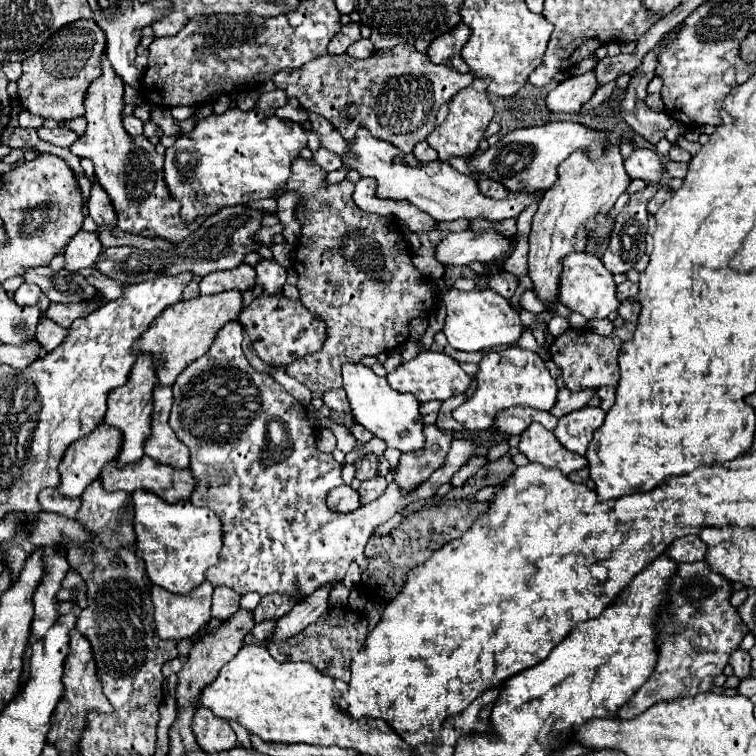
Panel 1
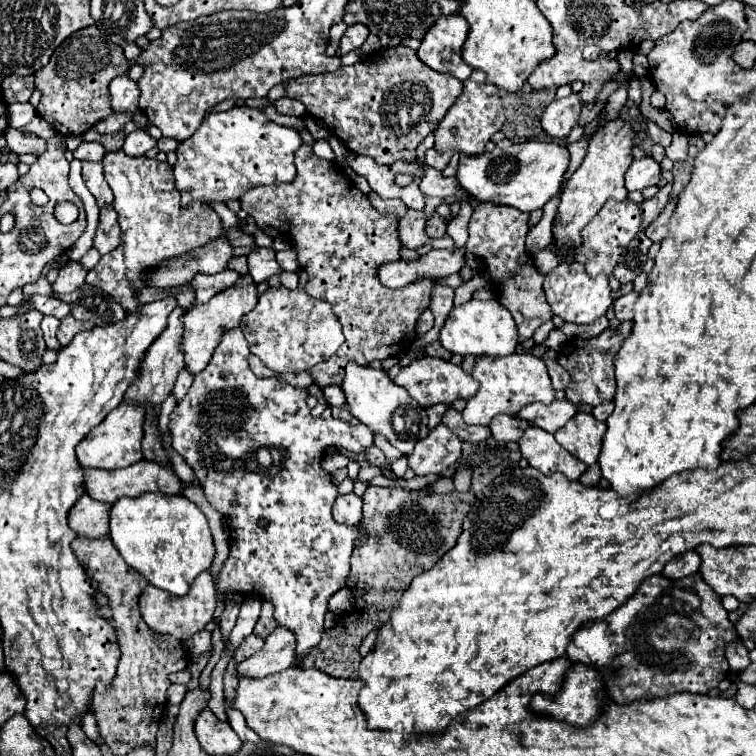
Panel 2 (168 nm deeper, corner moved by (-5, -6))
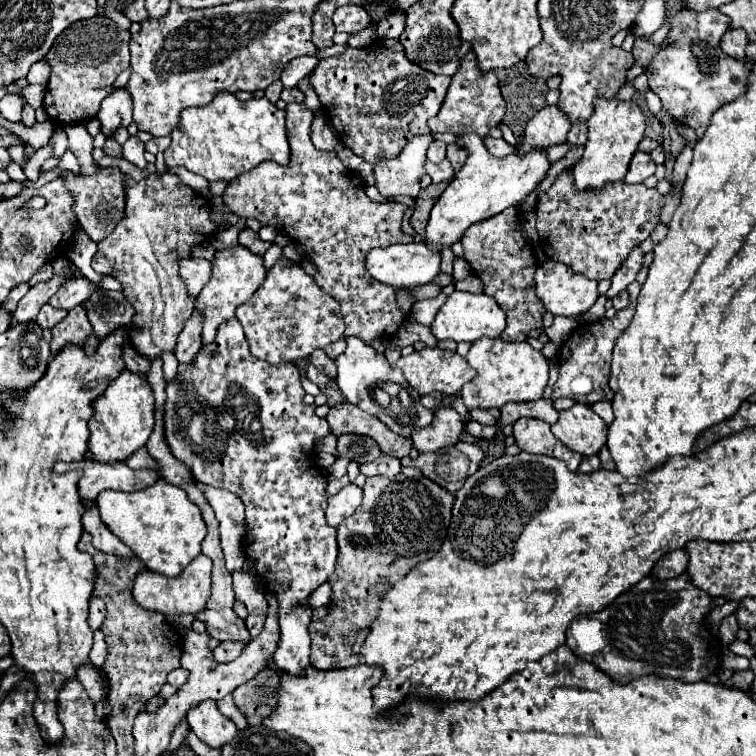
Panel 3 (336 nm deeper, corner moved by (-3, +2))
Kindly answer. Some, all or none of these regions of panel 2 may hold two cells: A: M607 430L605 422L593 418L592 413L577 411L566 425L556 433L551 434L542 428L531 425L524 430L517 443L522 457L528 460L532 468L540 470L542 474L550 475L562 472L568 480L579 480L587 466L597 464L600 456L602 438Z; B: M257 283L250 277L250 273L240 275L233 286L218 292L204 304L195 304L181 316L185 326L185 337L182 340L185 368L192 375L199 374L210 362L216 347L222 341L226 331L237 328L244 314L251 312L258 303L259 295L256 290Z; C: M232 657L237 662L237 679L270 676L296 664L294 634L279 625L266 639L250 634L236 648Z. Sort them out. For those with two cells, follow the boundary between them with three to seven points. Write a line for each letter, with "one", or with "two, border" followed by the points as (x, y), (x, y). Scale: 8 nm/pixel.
A: two, border (554, 434), (554, 438), (563, 447), (587, 465)
B: one
C: two, border (264, 639), (259, 649), (237, 663)

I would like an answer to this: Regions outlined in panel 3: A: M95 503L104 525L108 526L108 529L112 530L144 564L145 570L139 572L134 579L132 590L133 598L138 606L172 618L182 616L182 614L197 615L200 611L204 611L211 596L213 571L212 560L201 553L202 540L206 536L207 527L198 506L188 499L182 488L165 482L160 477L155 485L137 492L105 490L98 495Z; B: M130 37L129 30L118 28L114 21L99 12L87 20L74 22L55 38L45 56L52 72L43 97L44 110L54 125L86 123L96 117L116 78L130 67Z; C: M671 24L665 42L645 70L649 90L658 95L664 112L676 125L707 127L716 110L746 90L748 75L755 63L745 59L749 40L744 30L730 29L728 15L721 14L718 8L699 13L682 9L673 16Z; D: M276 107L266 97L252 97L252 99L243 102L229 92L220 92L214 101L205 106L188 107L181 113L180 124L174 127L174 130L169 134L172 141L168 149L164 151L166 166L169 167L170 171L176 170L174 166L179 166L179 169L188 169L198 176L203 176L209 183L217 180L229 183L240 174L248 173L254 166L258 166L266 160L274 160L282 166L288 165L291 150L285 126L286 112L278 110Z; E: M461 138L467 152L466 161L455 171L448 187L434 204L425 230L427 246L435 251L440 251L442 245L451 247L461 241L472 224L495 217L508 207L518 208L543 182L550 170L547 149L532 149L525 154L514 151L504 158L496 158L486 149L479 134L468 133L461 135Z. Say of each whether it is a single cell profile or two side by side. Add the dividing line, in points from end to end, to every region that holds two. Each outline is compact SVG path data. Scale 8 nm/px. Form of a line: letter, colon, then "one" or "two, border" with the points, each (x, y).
A: two, border (200, 552), (175, 577), (165, 577), (161, 573), (145, 569)
B: one
C: two, border (729, 29), (721, 36), (719, 47), (727, 55), (744, 59)
D: one
E: one

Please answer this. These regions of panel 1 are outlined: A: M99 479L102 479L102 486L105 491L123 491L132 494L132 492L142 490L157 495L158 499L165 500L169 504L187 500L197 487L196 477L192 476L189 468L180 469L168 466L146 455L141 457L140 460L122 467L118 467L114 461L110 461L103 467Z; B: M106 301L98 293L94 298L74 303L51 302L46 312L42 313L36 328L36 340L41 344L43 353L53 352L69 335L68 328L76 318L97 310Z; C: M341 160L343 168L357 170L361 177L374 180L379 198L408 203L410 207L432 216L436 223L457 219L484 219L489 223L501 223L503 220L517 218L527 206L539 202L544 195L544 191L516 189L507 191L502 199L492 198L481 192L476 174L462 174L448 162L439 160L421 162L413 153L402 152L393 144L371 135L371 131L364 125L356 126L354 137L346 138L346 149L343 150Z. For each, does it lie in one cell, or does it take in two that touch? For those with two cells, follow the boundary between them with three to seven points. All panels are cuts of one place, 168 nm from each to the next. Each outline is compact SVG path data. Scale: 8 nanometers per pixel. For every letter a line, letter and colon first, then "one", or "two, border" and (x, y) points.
A: one
B: two, border (42, 317), (46, 317), (67, 328)
C: one

